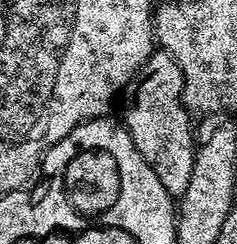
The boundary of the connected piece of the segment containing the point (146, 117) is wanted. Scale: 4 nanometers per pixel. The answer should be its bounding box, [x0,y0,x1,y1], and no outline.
[122,51,196,195]

